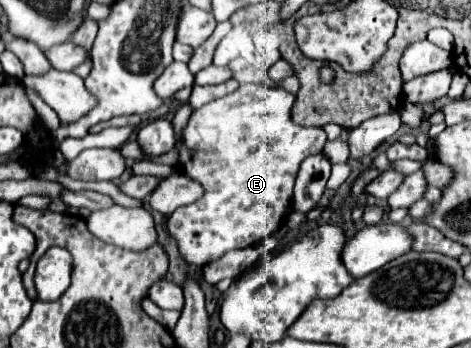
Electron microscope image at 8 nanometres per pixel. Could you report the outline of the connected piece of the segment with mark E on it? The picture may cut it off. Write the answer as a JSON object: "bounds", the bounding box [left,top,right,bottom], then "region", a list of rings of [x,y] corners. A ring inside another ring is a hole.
{"bounds":[168,84,326,266],"region":[[[244,84],[232,94],[218,98],[200,110],[194,110],[188,126],[184,130],[182,142],[178,142],[180,150],[180,162],[178,170],[194,178],[204,186],[204,196],[196,204],[182,206],[174,210],[168,216],[168,230],[178,242],[178,250],[184,256],[188,264],[204,266],[206,262],[212,262],[220,258],[228,250],[246,248],[254,242],[260,242],[268,238],[276,228],[284,224],[286,208],[292,204],[292,188],[294,178],[298,174],[298,168],[304,158],[318,154],[324,148],[326,134],[324,130],[304,128],[294,124],[292,120],[292,106],[296,102],[296,96],[282,90],[282,88],[268,88],[264,84]],[[250,206],[268,206],[272,212],[268,212],[268,218],[264,220],[264,230],[254,228],[254,212],[246,212]]]}

